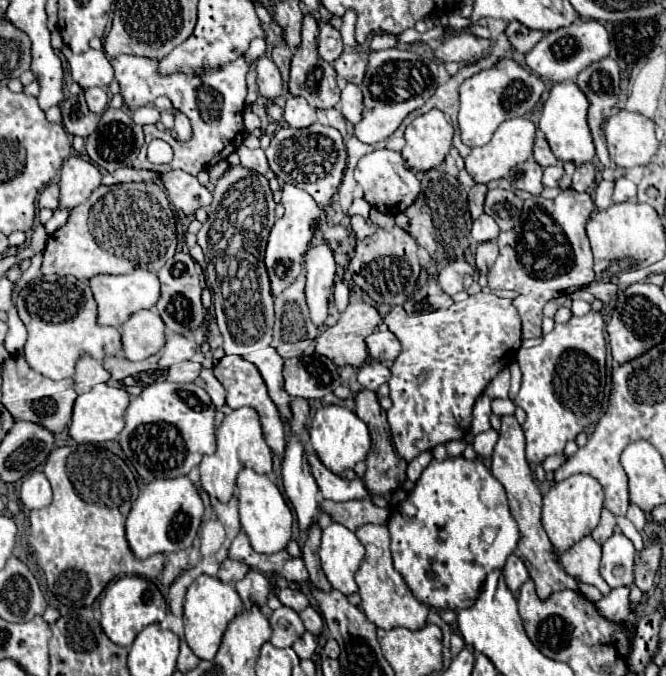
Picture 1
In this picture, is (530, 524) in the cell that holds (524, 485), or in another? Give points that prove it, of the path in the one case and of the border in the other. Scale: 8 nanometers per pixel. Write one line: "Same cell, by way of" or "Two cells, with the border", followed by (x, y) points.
Same cell, by way of (522, 500)

